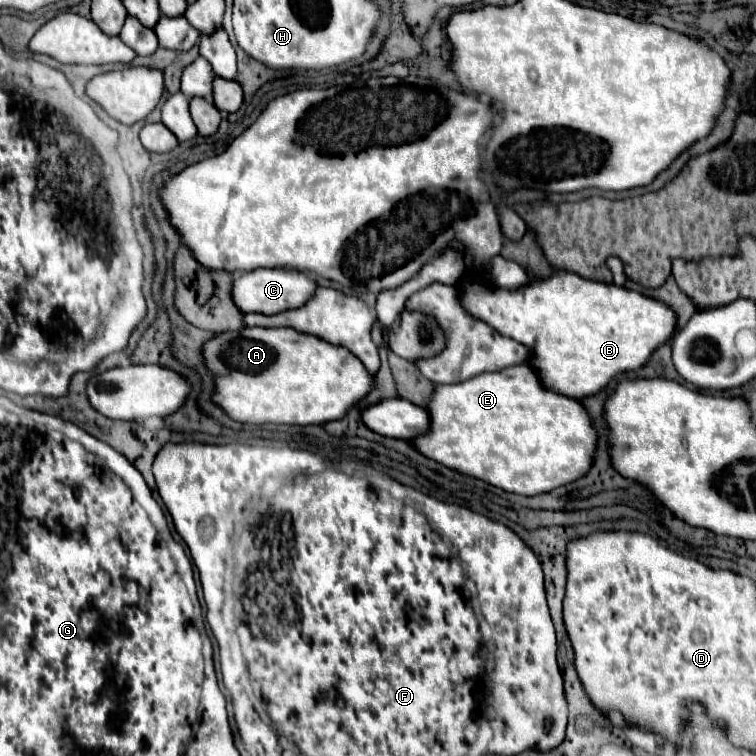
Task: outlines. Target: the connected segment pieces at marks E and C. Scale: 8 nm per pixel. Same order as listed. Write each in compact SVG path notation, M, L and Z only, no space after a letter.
M515 365L515 367L507 367L503 371L497 371L497 373L483 373L483 375L477 375L465 383L457 383L457 385L437 385L435 387L435 393L431 397L431 403L427 407L429 415L431 415L431 429L427 435L421 435L417 439L413 439L413 445L427 457L443 463L445 467L451 467L451 469L457 469L457 471L463 471L467 475L473 475L473 477L479 477L495 487L501 487L505 491L511 491L511 493L519 493L519 495L539 495L539 493L547 493L547 491L553 491L557 487L563 487L567 483L573 483L577 479L581 479L583 475L587 475L587 471L591 469L593 465L593 457L597 453L597 429L593 425L593 419L587 411L587 407L573 399L573 397L567 397L567 395L561 395L561 393L555 393L551 389L547 389L539 377L539 373L531 367L531 365Z
M255 269L235 277L233 299L243 313L255 311L255 313L273 315L285 309L297 309L305 305L315 295L315 289L319 289L317 281L297 269Z

